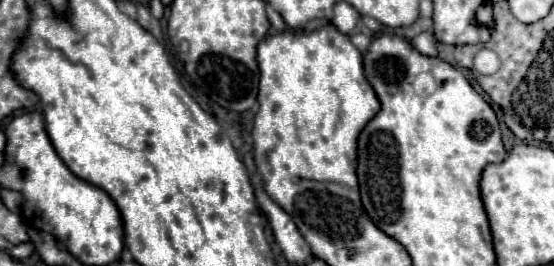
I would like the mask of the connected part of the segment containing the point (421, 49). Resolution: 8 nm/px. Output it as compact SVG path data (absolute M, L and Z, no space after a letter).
M424 31L418 37L414 37L412 47L418 53L424 53L424 55L436 55L436 39L434 39L434 35L430 31Z

